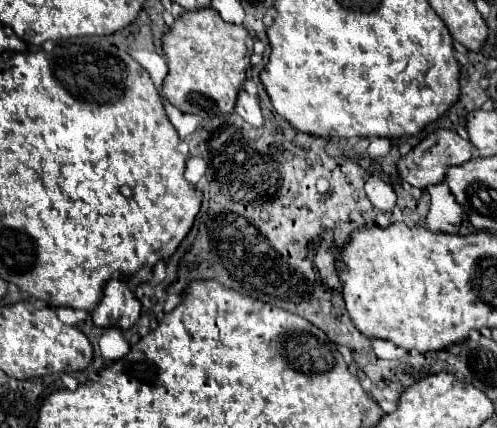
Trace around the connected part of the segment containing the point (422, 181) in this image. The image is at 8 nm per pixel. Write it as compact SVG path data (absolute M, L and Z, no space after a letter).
M435 130L433 134L429 134L427 138L423 138L407 156L403 156L397 162L399 174L405 182L409 182L415 188L429 188L433 184L445 182L445 172L451 164L465 164L473 158L473 144L469 144L469 140L461 138L457 132L453 130Z

